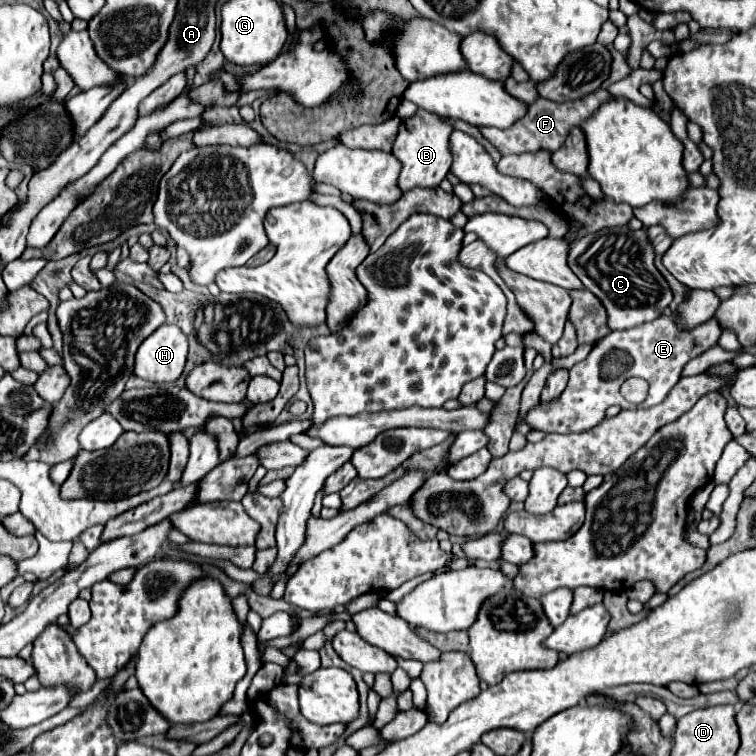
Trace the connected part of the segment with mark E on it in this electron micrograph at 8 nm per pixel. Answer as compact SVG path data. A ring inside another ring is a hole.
M657 317L653 323L645 323L641 327L613 331L595 343L585 361L571 367L569 385L561 393L561 397L553 403L537 405L535 409L531 409L525 417L525 423L545 433L579 433L601 423L605 419L607 407L611 405L619 405L621 409L653 407L661 403L679 381L685 363L715 347L719 335L721 327L717 319L709 319L709 323L703 323L701 327L695 327L693 331L685 331L685 335L681 335L677 327L673 327L673 317ZM629 377L641 377L649 383L649 395L641 405L631 405L619 393L619 387Z

